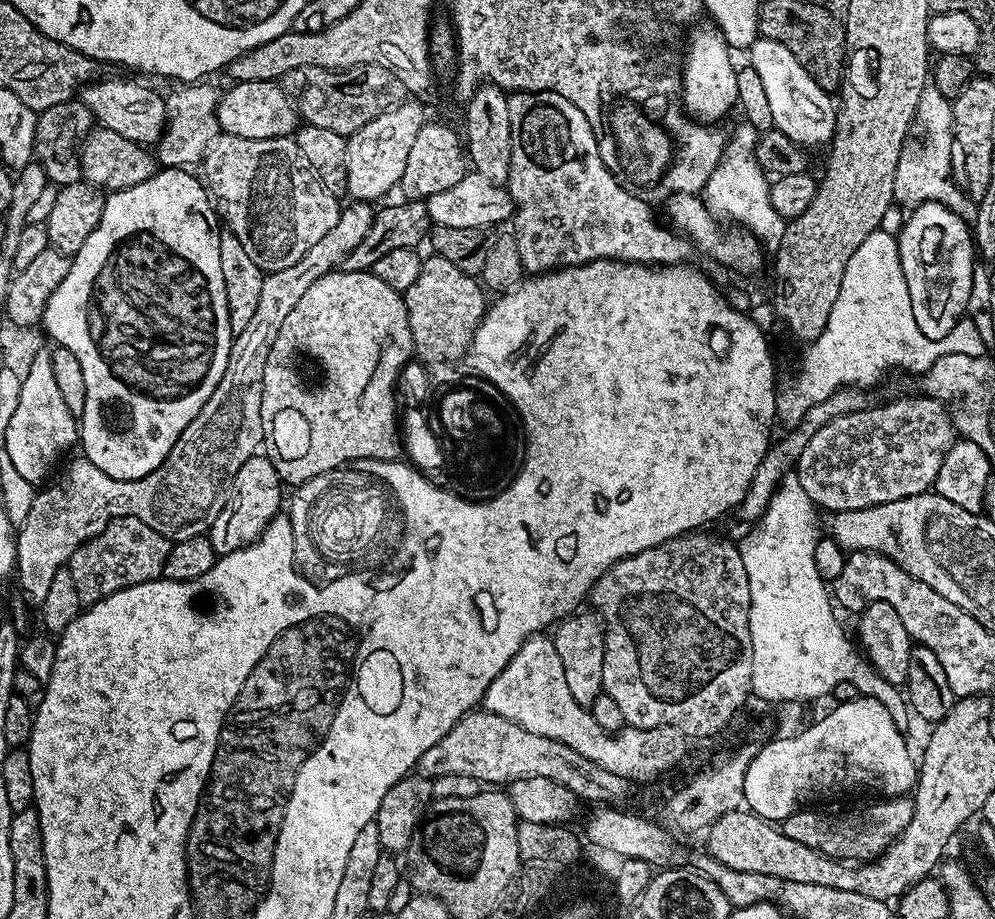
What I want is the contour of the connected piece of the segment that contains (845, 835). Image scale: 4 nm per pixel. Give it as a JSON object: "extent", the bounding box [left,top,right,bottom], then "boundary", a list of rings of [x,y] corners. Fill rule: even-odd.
{"extent":[782,795,914,860],"boundary":[[[911,795],[884,798],[876,803],[880,804],[872,804],[861,812],[801,810],[783,820],[782,831],[786,838],[794,838],[794,842],[802,842],[802,846],[810,846],[810,850],[818,850],[824,856],[835,860],[875,860],[900,837],[914,818],[914,799]]]}

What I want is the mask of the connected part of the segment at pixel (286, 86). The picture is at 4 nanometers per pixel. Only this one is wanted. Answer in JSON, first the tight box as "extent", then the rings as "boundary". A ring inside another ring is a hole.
{"extent":[282,64,406,138],"boundary":[[[359,64],[353,68],[339,70],[318,66],[298,66],[290,70],[290,74],[282,77],[282,87],[296,105],[299,115],[307,123],[322,126],[322,130],[334,130],[334,134],[342,134],[346,138],[354,135],[362,126],[366,126],[366,122],[378,118],[378,114],[395,108],[406,96],[404,83],[391,70],[377,64]]]}

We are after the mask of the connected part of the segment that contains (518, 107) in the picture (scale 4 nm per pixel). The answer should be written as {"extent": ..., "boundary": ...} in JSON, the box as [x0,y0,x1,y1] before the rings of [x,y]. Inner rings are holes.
{"extent":[507,90,694,273],"boundary":[[[516,90],[509,95],[508,105],[510,106],[510,146],[512,153],[510,154],[510,174],[508,175],[507,189],[512,195],[514,203],[514,225],[516,224],[514,235],[518,242],[518,255],[522,258],[525,273],[555,272],[557,268],[570,268],[573,264],[589,264],[595,260],[625,260],[627,264],[655,264],[657,266],[683,264],[691,261],[692,252],[694,253],[692,241],[671,227],[660,228],[655,214],[652,213],[655,212],[653,205],[647,204],[642,198],[638,198],[634,194],[630,194],[616,181],[614,174],[610,174],[610,170],[606,170],[606,166],[598,154],[598,142],[594,138],[594,130],[590,126],[590,122],[586,122],[586,114],[582,114],[582,110],[578,110],[578,106],[574,106],[574,102],[562,98],[562,94],[557,92],[522,92]]]}

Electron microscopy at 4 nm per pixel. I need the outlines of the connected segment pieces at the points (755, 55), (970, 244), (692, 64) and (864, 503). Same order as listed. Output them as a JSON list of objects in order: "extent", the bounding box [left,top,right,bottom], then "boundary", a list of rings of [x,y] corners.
[{"extent":[750,38,836,150],"boundary":[[[758,38],[750,49],[750,66],[758,70],[758,78],[762,78],[762,86],[766,90],[766,98],[770,101],[770,114],[774,114],[774,128],[786,134],[794,143],[812,150],[819,144],[827,145],[836,132],[836,109],[833,97],[782,46],[782,42],[774,42]]]},{"extent":[897,201,976,343],"boundary":[[[936,201],[923,203],[913,209],[904,221],[897,235],[899,242],[899,262],[903,277],[906,278],[907,290],[914,319],[922,334],[929,340],[942,343],[945,336],[952,335],[957,322],[967,313],[966,308],[972,288],[976,283],[974,276],[974,258],[976,259],[975,241],[969,223],[956,215],[952,209]]]},{"extent":[682,26,737,126],"boundary":[[[696,26],[691,29],[692,37],[688,40],[688,57],[682,60],[682,107],[691,119],[703,122],[709,126],[715,125],[716,120],[720,120],[731,108],[737,107],[736,102],[736,74],[737,65],[732,65],[733,53],[730,51],[728,43],[724,41],[724,36],[719,28],[707,26],[700,28]]]},{"extent":[794,394,957,513],"boundary":[[[917,394],[910,400],[894,400],[881,408],[869,406],[861,412],[835,416],[812,435],[810,442],[806,442],[802,454],[794,462],[794,475],[802,482],[802,490],[806,490],[817,509],[824,511],[825,508],[825,513],[866,510],[870,506],[898,502],[929,491],[957,436],[949,409],[931,396]]]}]

